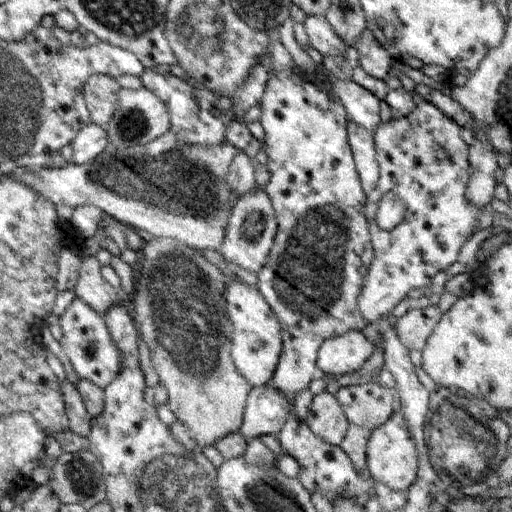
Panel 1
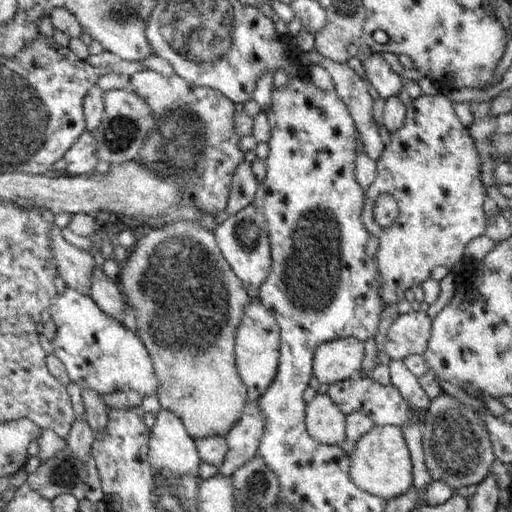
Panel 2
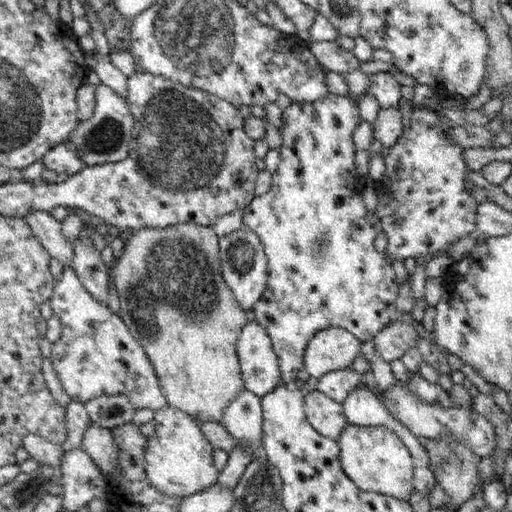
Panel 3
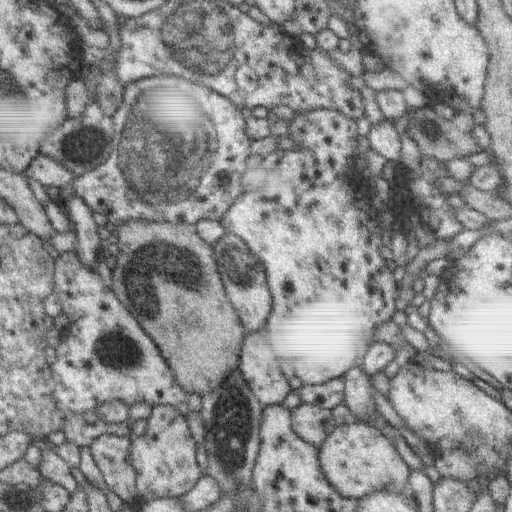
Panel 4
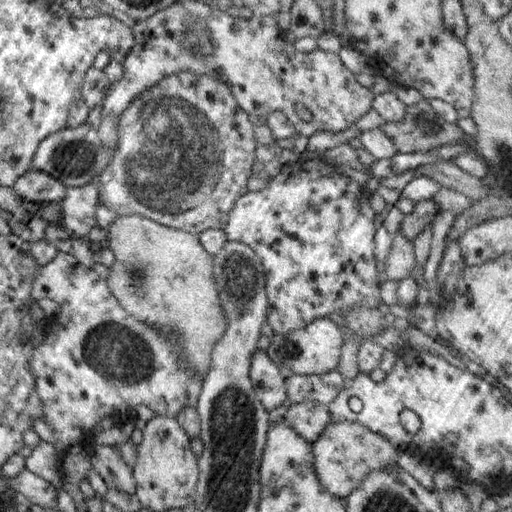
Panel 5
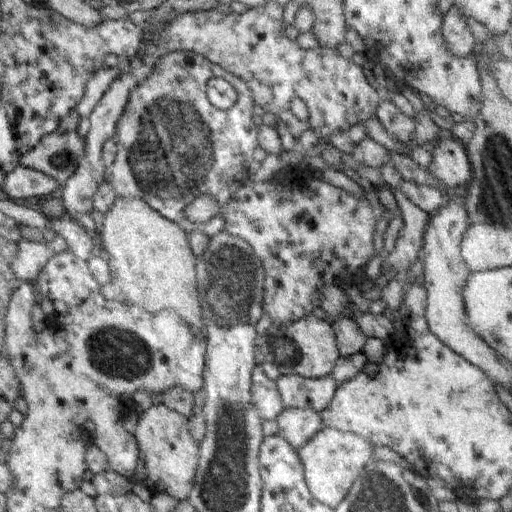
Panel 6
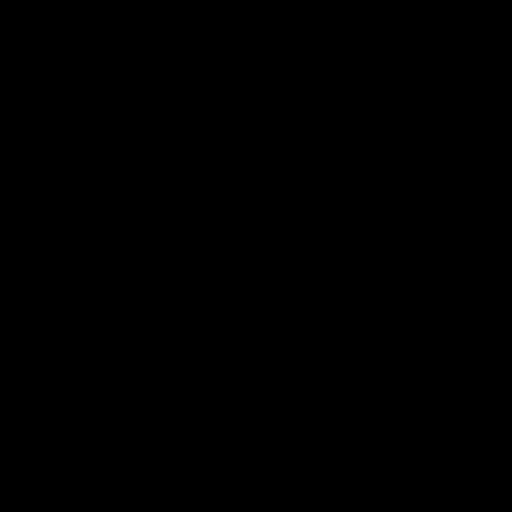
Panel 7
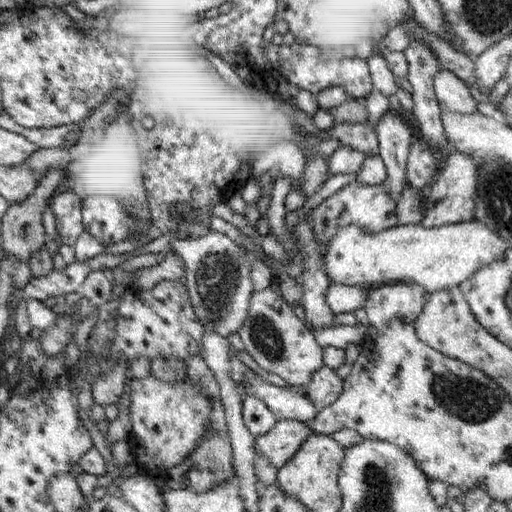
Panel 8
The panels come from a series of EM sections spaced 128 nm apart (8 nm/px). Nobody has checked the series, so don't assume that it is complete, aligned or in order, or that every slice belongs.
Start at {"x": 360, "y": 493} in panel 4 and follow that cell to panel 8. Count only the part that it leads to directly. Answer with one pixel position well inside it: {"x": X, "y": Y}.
{"x": 312, "y": 474}

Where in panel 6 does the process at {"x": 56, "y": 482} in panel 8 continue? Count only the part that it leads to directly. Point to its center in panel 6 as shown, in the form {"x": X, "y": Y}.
{"x": 82, "y": 510}

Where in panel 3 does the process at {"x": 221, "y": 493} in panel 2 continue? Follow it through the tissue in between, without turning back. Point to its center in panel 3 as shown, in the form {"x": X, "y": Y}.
{"x": 211, "y": 505}

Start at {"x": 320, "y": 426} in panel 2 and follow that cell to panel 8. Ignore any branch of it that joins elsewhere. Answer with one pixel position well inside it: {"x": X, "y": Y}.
{"x": 286, "y": 437}

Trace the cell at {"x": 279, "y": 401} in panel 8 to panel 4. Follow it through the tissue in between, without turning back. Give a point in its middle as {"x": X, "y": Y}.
{"x": 329, "y": 396}

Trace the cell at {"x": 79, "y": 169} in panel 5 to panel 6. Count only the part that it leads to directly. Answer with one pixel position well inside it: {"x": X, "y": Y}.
{"x": 58, "y": 156}

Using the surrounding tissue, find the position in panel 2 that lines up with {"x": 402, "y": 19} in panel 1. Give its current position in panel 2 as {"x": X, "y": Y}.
{"x": 405, "y": 20}

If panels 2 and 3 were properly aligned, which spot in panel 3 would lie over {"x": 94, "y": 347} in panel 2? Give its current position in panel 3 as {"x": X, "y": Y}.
{"x": 92, "y": 353}

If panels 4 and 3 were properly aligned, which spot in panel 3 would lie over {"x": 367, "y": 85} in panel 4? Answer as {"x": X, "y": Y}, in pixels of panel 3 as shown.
{"x": 365, "y": 82}

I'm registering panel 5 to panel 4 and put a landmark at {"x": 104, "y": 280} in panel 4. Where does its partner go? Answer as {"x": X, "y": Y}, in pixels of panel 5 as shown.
{"x": 103, "y": 283}

